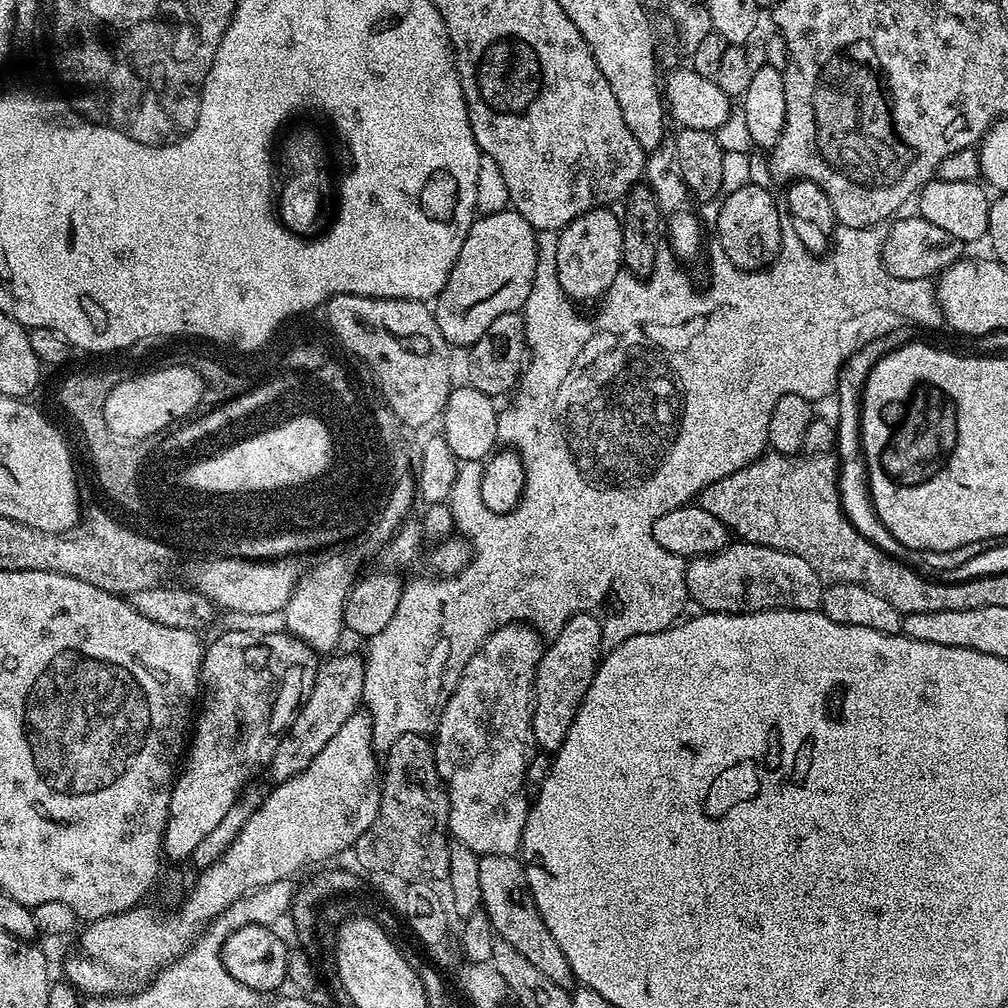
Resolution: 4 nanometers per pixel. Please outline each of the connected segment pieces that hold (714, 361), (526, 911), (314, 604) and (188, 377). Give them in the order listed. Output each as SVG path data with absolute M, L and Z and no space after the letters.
M787 214L781 215L780 254L774 263L758 272L743 272L730 262L730 258L720 260L720 256L716 256L716 288L705 287L701 292L692 292L692 284L683 272L684 268L678 263L668 244L661 242L656 251L652 273L644 279L627 270L619 272L599 301L600 312L594 313L589 320L572 309L575 308L573 301L560 290L553 237L544 234L537 239L534 282L530 286L530 298L526 298L522 309L524 338L530 359L507 401L509 404L505 408L503 405L498 412L498 441L501 445L511 446L520 456L524 467L524 494L513 512L491 512L480 497L480 479L484 476L485 465L478 460L466 460L457 467L454 490L450 490L446 503L452 510L455 527L465 532L463 535L470 545L468 565L454 576L436 578L440 580L409 579L405 583L402 598L398 598L398 610L394 610L390 626L374 634L367 641L368 652L363 653L362 704L365 709L368 707L366 715L372 722L372 745L376 747L377 753L387 754L390 746L394 746L394 742L402 734L435 733L442 710L454 694L462 678L462 670L466 670L466 662L470 662L470 658L474 658L479 648L489 643L490 638L495 637L492 635L507 624L516 624L521 620L522 623L537 628L545 638L551 638L560 633L569 618L580 612L595 614L599 608L686 608L690 597L684 577L685 557L670 554L670 550L662 550L662 546L654 542L654 522L662 518L662 514L670 514L670 510L693 503L706 486L726 478L726 474L742 470L742 466L765 455L769 447L770 414L774 406L778 406L778 398L786 394L798 394L807 400L819 402L827 396L831 397L835 393L836 381L840 379L840 370L845 361L861 345L882 336L890 313L900 316L901 321L908 323L909 320L920 328L936 328L944 324L944 315L936 300L936 289L931 279L899 280L886 271L880 260L882 236L879 231L865 231L864 241L854 241L853 249L846 249L844 256L811 256L796 231L796 221Z
M506 854L481 856L478 862L478 883L482 886L482 911L490 918L497 937L510 942L510 946L514 946L514 950L522 954L522 958L528 959L537 970L542 970L550 982L571 989L574 977L570 962L566 962L566 954L562 954L558 942L554 942L554 934L550 934L550 930L546 930L546 922L542 922L542 914L528 889L523 863L516 856Z
M328 556L321 564L301 575L296 589L284 607L285 629L291 636L306 642L317 654L332 654L340 644L340 635L345 635L344 603L358 579L360 564L352 556Z
M186 366L153 368L142 372L141 376L129 375L123 378L106 398L106 426L124 442L137 442L136 440L144 440L155 432L160 434L171 429L177 422L189 419L193 415L192 411L204 400L203 379Z

